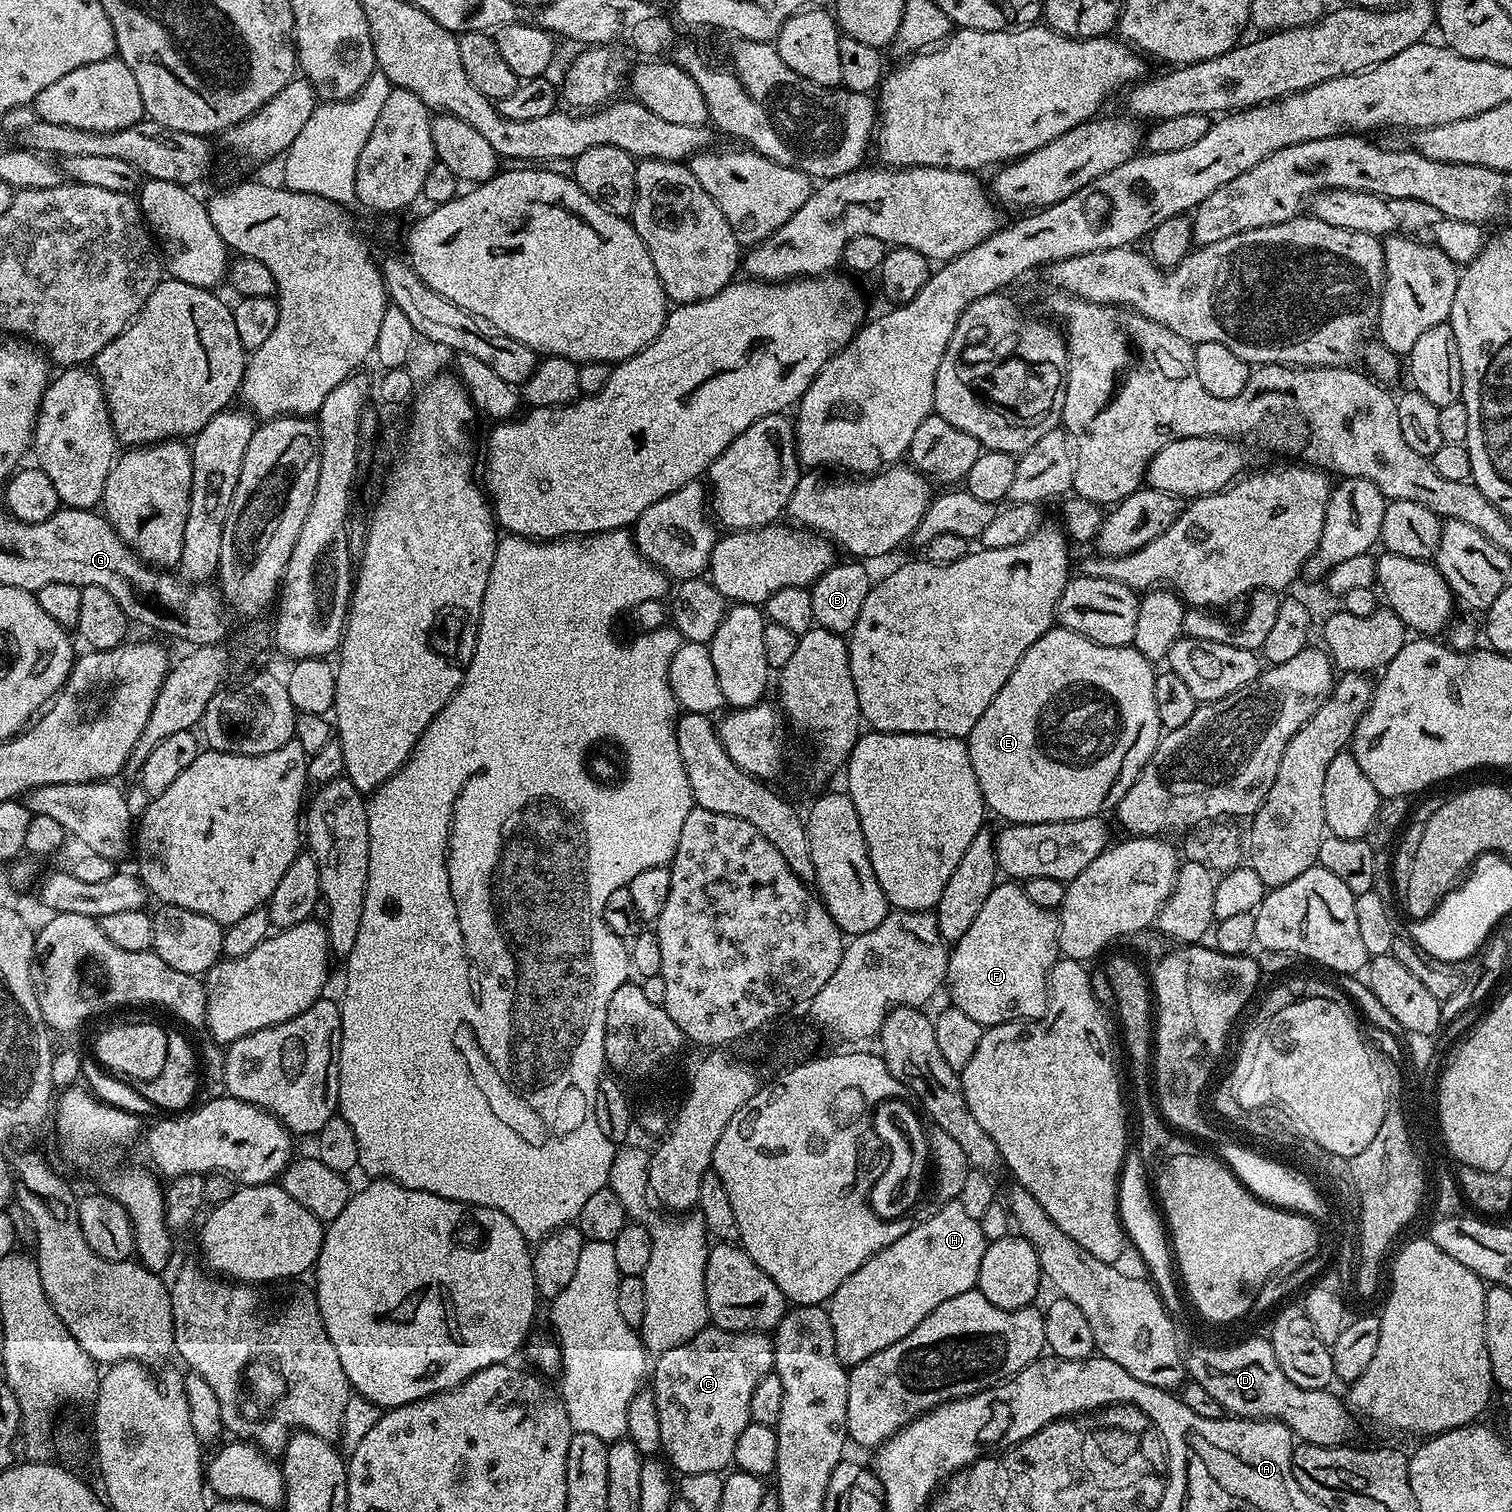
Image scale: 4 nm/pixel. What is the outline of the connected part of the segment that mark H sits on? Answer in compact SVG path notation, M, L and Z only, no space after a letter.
M959 1199L939 1206L941 1208L933 1216L926 1217L921 1224L913 1223L908 1232L898 1238L898 1242L890 1242L890 1246L858 1266L858 1270L854 1270L854 1274L850 1274L850 1278L846 1278L846 1282L834 1290L832 1299L827 1301L830 1326L834 1326L836 1356L845 1366L866 1362L866 1358L878 1354L878 1350L894 1346L894 1342L906 1338L906 1334L910 1334L910 1330L914 1330L914 1326L918 1326L926 1314L938 1310L942 1302L958 1298L958 1294L966 1294L976 1288L978 1270L982 1266L982 1254L986 1247L980 1222L962 1210Z

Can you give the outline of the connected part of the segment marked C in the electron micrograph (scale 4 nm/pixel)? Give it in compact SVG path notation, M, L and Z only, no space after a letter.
M715 1326L703 1328L697 1336L690 1338L690 1342L674 1346L674 1350L666 1350L655 1357L650 1372L650 1391L656 1396L658 1406L658 1427L662 1429L660 1447L663 1455L668 1455L667 1463L677 1473L723 1473L732 1464L734 1446L742 1430L752 1423L750 1396L754 1394L754 1386L758 1386L758 1382L773 1371L775 1363L771 1335L763 1332L727 1332Z

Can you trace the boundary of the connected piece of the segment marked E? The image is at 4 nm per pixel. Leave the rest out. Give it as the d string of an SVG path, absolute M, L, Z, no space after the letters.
M1053 626L1049 632L1042 634L1042 638L1038 638L1038 642L1026 650L1006 686L998 690L994 702L986 706L986 714L978 718L974 730L966 737L970 762L974 766L985 805L991 811L993 808L1008 824L1053 824L1059 820L1081 820L1091 816L1103 817L1104 812L1111 813L1126 790L1134 786L1138 774L1142 774L1146 762L1150 762L1154 750L1160 745L1162 729L1158 722L1158 706L1154 706L1154 682L1158 672L1152 668L1155 668L1153 661L1146 659L1135 646L1102 646L1087 640L1082 634L1059 626Z

